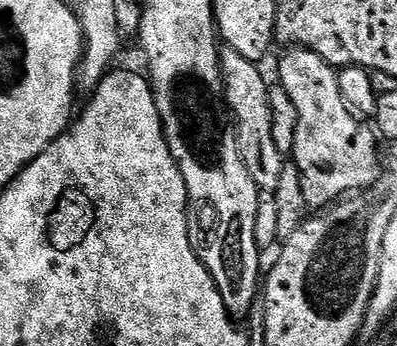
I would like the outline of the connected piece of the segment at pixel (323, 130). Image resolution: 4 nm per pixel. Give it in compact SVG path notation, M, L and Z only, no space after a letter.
M290 49L285 53L278 63L277 82L296 105L298 124L292 161L302 174L307 208L321 209L344 194L369 188L378 167L379 140L375 128L358 123L359 116L344 101L335 68L314 51Z

